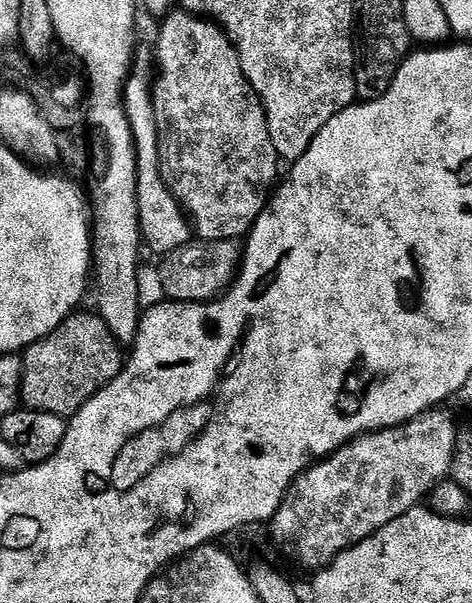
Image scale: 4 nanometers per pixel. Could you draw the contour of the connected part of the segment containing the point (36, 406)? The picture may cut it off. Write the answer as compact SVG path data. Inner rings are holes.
M72 313L53 333L37 341L22 352L23 371L21 370L21 403L28 411L44 411L54 415L70 417L91 400L103 387L108 387L125 366L125 351L119 348L115 335L111 332L111 323L102 319L98 313L79 315Z

